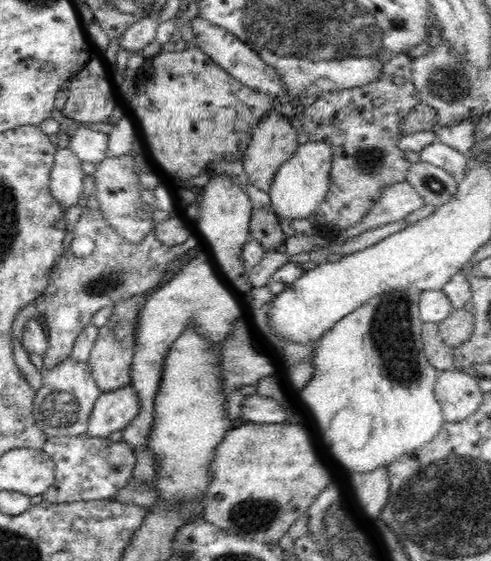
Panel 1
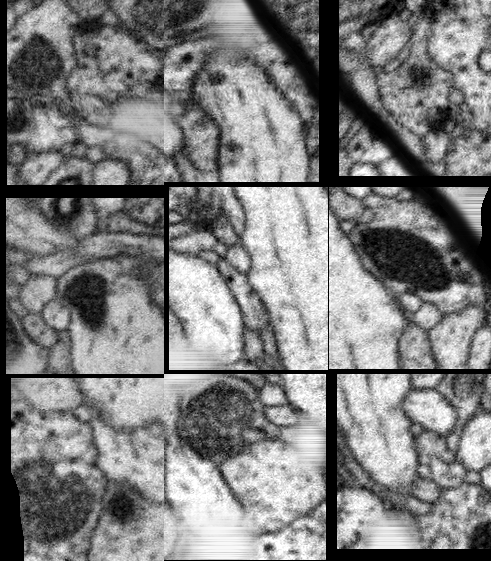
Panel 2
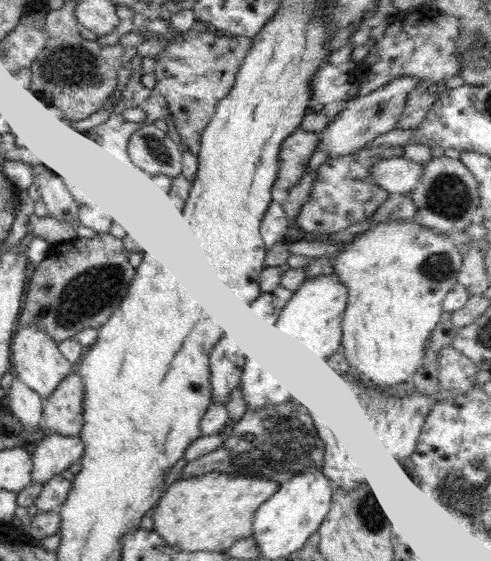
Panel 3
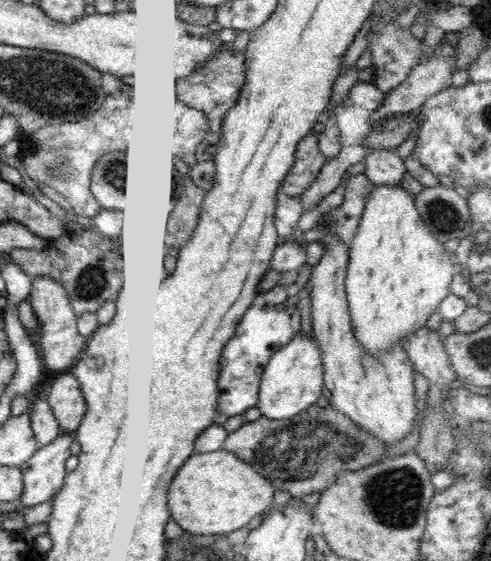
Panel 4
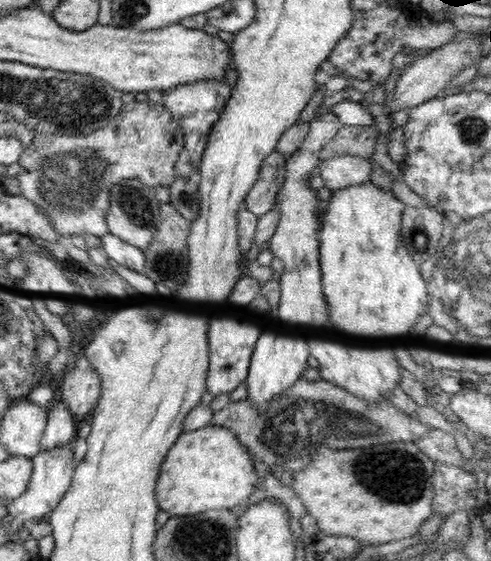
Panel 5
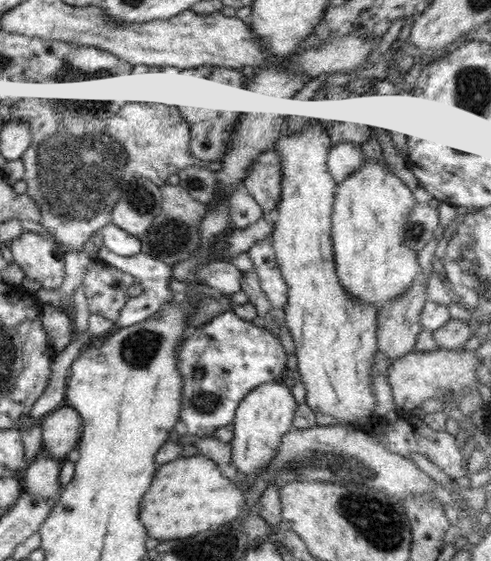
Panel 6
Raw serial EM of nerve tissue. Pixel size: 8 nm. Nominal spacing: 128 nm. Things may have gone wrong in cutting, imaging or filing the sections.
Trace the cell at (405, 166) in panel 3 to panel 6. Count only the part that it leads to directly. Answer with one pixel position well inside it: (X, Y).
(343, 160)

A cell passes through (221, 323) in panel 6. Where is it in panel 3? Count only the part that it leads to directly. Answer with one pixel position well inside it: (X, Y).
(227, 362)

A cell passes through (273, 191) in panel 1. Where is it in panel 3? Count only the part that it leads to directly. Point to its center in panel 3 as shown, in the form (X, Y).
(364, 119)

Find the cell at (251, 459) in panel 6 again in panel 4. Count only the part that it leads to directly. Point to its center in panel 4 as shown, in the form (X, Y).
(292, 381)

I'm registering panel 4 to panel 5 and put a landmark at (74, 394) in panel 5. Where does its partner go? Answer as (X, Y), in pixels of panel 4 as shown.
(57, 412)

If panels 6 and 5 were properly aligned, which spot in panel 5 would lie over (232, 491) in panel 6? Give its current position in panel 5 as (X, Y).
(238, 462)

